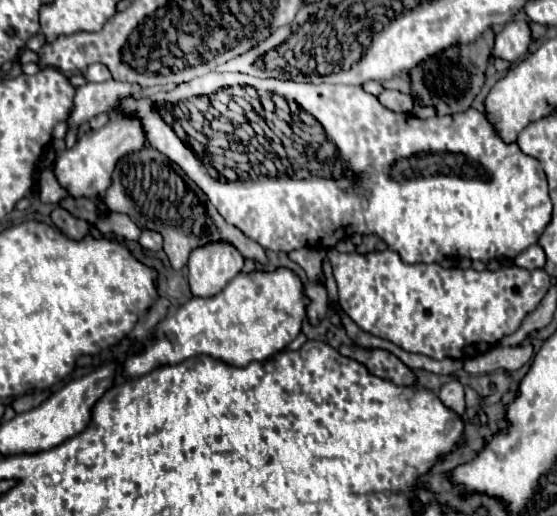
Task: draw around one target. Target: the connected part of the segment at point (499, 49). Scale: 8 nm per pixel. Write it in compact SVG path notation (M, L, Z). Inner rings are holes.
M509 21L503 31L495 37L495 47L493 55L507 59L507 61L517 61L521 55L527 53L527 47L531 43L531 29L527 21Z

